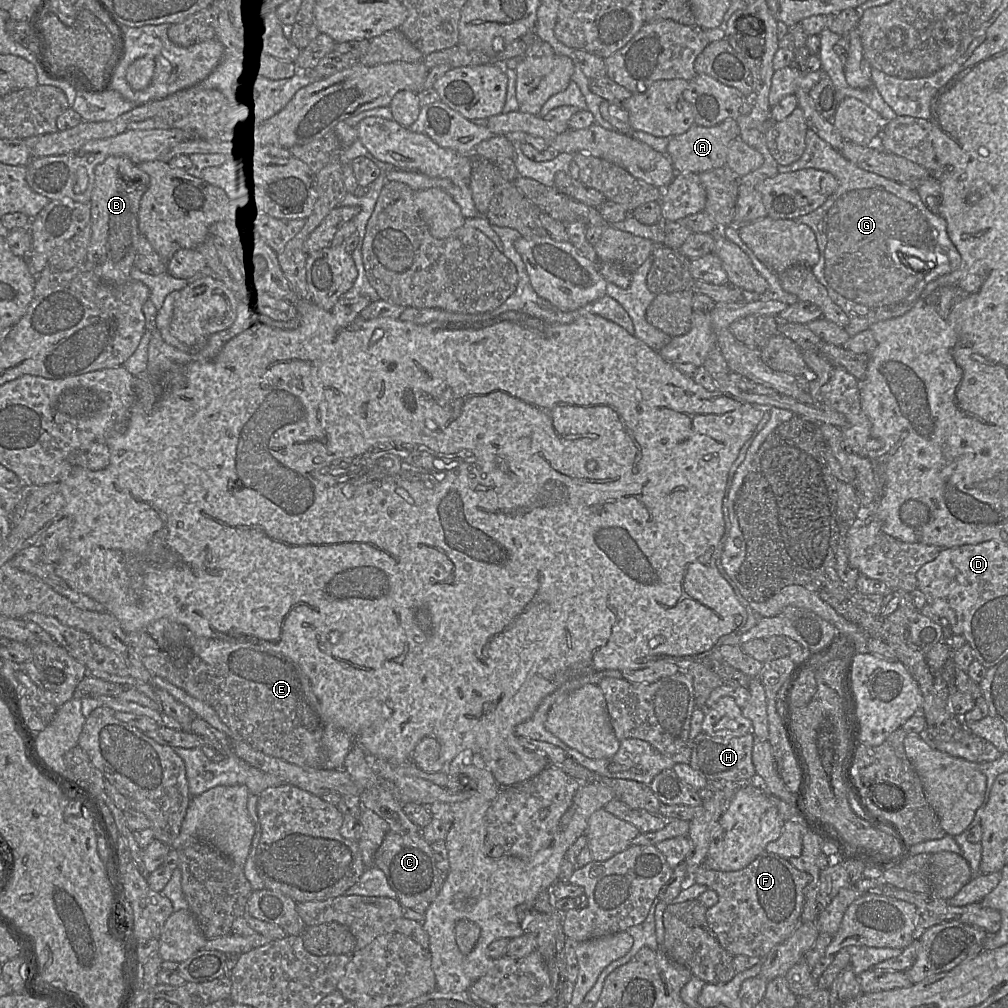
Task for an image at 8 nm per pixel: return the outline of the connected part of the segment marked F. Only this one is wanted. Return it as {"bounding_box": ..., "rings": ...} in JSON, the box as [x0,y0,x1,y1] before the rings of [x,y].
{"bounding_box":[691,851,812,958],"rings":[[[763,851],[747,867],[737,871],[717,871],[701,864],[691,881],[718,894],[718,902],[707,908],[706,920],[719,944],[733,956],[764,958],[801,923],[804,889],[812,876],[796,869],[788,859]]]}

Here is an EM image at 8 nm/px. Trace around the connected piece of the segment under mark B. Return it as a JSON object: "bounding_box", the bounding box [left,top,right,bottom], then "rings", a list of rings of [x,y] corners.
{"bounding_box":[87,156,149,285],"rings":[[[110,156],[95,168],[95,184],[91,196],[91,239],[88,246],[87,262],[90,262],[100,277],[115,285],[131,280],[130,272],[142,236],[138,227],[138,212],[142,196],[149,185],[149,175],[139,165],[125,156]]]}

